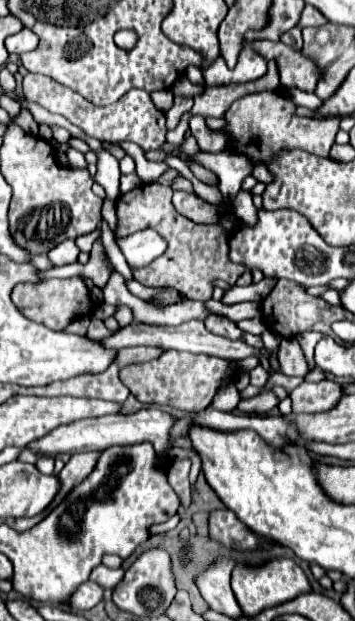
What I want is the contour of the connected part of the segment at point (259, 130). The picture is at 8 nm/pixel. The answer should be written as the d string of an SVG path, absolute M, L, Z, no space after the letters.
M260 92L238 98L224 114L224 120L226 120L224 130L230 132L234 152L246 156L252 162L252 176L264 184L270 184L274 180L272 172L268 170L268 164L278 156L280 150L298 148L316 156L328 156L338 132L338 118L330 120L300 118L296 116L296 104L274 92Z

